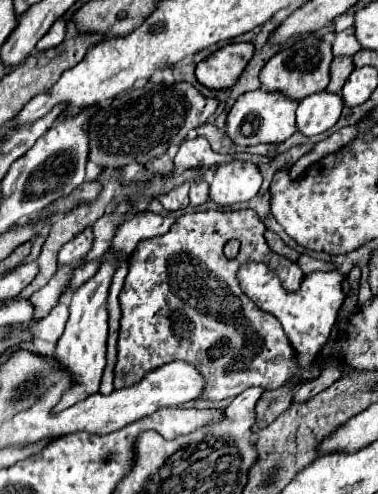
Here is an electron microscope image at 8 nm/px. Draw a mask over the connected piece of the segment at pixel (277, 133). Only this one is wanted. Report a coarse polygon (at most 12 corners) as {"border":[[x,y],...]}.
{"border":[[245,92],[227,116],[239,146],[285,142],[297,100]]}

